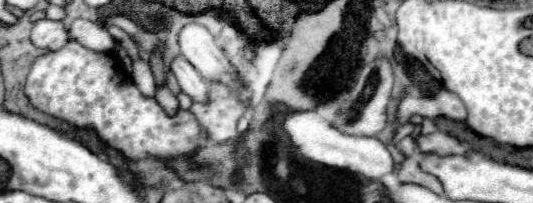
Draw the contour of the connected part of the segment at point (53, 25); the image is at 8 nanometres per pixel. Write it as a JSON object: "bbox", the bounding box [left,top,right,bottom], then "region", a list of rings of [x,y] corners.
{"bbox":[31,20,69,50],"region":[[[39,20],[33,24],[33,38],[31,42],[37,48],[47,48],[47,50],[59,50],[65,42],[69,40],[69,30],[65,28],[63,22],[55,20]]]}

